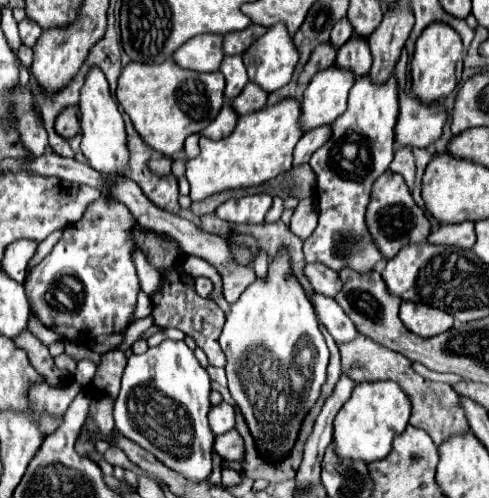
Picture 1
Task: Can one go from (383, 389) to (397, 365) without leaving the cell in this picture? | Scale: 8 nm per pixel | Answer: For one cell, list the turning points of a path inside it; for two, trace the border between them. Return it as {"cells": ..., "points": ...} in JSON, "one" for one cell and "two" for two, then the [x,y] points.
{"cells":"two","points":[[355,383],[393,380],[396,384],[399,384],[400,388],[403,388],[408,393],[412,403],[409,425]]}

